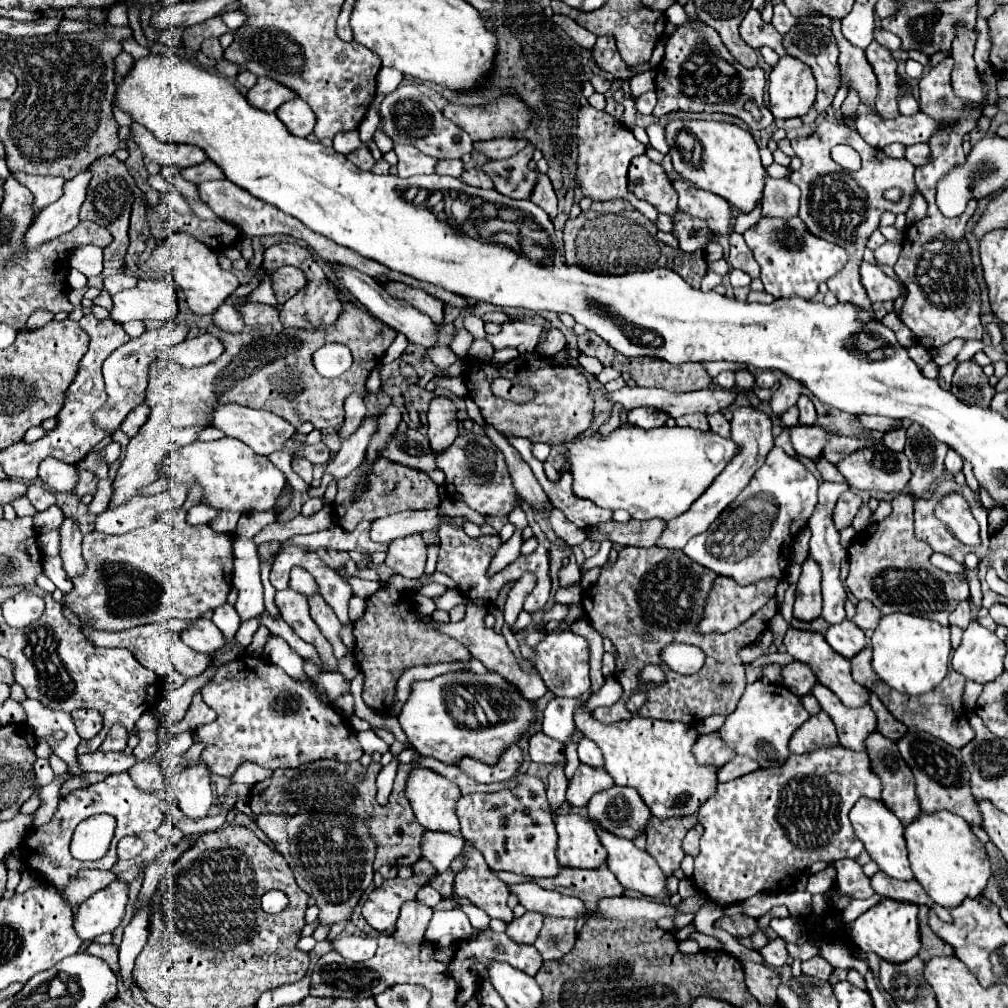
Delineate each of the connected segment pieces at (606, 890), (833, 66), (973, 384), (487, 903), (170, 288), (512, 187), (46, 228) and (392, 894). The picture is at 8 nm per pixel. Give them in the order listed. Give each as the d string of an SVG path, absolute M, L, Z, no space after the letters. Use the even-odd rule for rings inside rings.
M603 866L597 870L577 870L577 868L561 868L555 880L535 880L545 890L557 890L567 896L577 896L585 904L599 902L601 898L623 896L625 888L617 882L613 872Z
M795 26L789 34L783 36L783 44L785 48L789 50L791 56L803 60L809 68L813 68L813 76L817 80L817 100L815 100L815 110L817 112L825 112L829 110L837 90L839 90L839 84L841 84L841 74L839 74L839 48L837 48L837 42L831 34L829 28L825 26ZM809 38L809 40L807 40Z
M973 360L961 362L955 368L951 392L963 402L979 404L983 408L989 408L995 396L995 388L989 384L989 378L983 374L983 368Z
M465 842L463 852L465 866L455 874L453 894L467 898L473 906L489 914L489 918L499 918L505 922L513 920L513 910L507 906L509 884L501 882L485 864L483 854L471 844Z
M139 280L131 290L113 296L111 318L119 324L129 320L167 322L177 316L177 294L173 280Z
M529 144L521 152L517 152L511 158L505 160L487 160L483 164L483 172L493 180L493 188L509 198L525 200L531 196L535 184L537 184L537 170L529 168L529 162L533 158L535 146Z
M85 170L77 174L73 180L65 182L65 194L57 202L45 206L37 214L31 228L25 232L25 244L23 244L25 248L35 248L37 244L43 244L61 234L67 234L79 224L79 210L81 210L81 204L85 202L87 186L91 178L93 174Z
M423 860L423 868L417 868L417 872L409 878L391 878L383 880L379 888L375 888L369 894L369 900L363 904L363 918L373 926L375 930L389 932L393 930L397 918L399 918L399 908L403 902L413 900L417 890L435 876L437 870L433 868L431 862Z

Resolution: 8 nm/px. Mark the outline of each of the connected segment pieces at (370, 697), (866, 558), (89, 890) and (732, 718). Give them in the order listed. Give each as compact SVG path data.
M383 584L373 596L367 598L367 610L355 622L355 636L355 658L365 676L363 702L377 712L387 712L395 696L395 682L407 668L471 658L467 648L455 638L441 634L435 626L417 620L415 608L401 600L401 594L393 584Z
M901 494L891 504L891 516L867 526L851 540L847 550L849 576L845 584L857 600L869 600L881 616L905 612L947 626L949 610L957 606L957 594L965 594L969 584L965 578L947 574L929 562L933 554L931 546L913 532L913 496Z
M79 870L77 876L65 888L59 890L59 894L69 906L79 906L89 900L95 892L103 890L115 878L117 874L109 870Z
M757 680L753 684L747 684L743 698L739 700L733 714L727 716L725 724L721 726L719 734L739 756L751 756L753 760L759 760L761 768L779 766L789 758L787 742L791 734L809 720L809 712L803 708L801 698L793 692L787 692L787 688L781 686L781 694L771 694L767 686Z

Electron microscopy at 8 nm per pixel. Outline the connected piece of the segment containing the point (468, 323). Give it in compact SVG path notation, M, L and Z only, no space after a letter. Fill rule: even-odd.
M469 314L463 318L465 322L465 328L475 336L475 338L485 338L485 328L483 328L483 320L475 314Z

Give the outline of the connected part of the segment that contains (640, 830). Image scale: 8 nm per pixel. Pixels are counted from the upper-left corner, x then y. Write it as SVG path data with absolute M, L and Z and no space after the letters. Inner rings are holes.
M619 786L595 794L587 806L587 814L605 832L627 840L645 834L651 820L651 810L643 804L641 796L633 788Z

